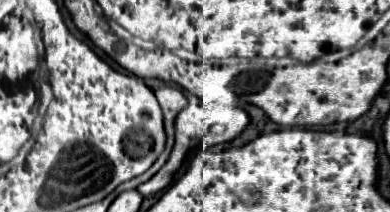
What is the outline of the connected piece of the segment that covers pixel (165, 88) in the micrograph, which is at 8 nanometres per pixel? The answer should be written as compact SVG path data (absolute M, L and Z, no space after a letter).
M161 84L159 88L155 88L155 96L157 96L159 106L161 106L161 110L163 110L165 130L167 130L169 136L171 136L171 132L173 132L173 120L175 120L175 116L185 108L187 98L183 96L183 92L181 92L179 88L169 86L169 84Z

